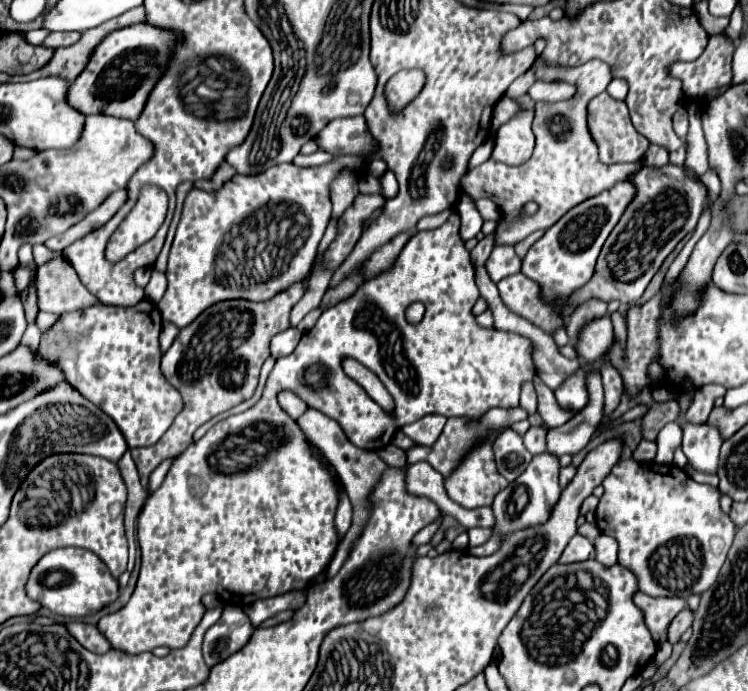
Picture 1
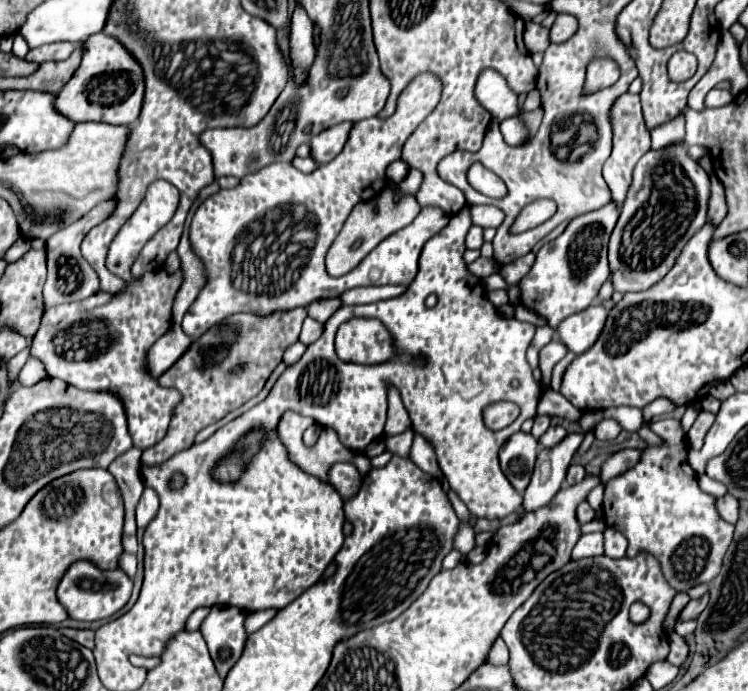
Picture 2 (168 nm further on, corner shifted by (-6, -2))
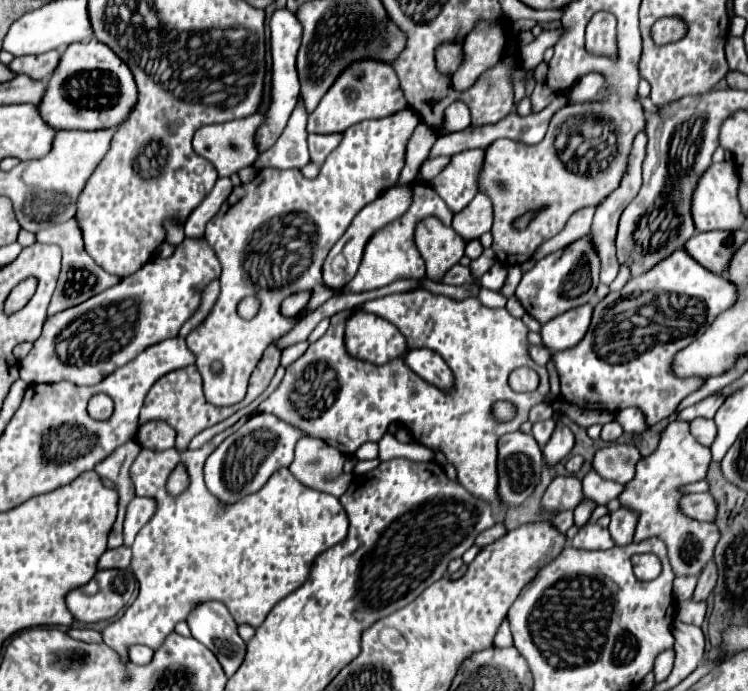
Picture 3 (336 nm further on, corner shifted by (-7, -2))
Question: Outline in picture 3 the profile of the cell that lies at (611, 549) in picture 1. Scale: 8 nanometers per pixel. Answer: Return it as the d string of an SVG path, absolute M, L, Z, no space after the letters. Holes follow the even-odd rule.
M625 506L615 510L611 514L611 524L609 524L609 532L611 532L615 544L617 546L631 544L635 526L637 526L637 514L635 514L635 510L629 510Z

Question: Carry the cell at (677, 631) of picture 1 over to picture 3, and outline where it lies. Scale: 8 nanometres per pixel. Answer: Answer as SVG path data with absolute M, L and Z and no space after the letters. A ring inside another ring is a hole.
M713 560L707 564L707 568L703 568L703 574L699 574L699 582L697 582L693 600L705 600L711 594L711 590L715 588L715 582L717 582L717 566Z

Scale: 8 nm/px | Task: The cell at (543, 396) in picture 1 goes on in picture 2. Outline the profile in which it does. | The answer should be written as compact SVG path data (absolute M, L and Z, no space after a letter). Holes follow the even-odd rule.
M596 410L596 412L582 412L582 416L578 418L578 426L582 430L592 430L598 426L598 422L604 418L604 412Z

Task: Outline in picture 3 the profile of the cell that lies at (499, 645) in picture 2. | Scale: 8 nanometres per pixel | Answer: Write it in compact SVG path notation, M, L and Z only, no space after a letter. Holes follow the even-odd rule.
M505 620L499 630L497 630L497 636L495 636L495 646L513 646L513 638L511 638L511 632L509 632L509 622Z

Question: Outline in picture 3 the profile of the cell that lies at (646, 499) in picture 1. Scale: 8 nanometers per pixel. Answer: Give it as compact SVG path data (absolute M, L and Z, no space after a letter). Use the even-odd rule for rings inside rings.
M673 420L663 430L657 450L651 456L641 458L635 478L625 486L625 492L619 496L623 506L639 512L639 524L633 542L641 542L653 536L661 538L669 550L669 560L677 576L699 576L703 566L713 558L715 544L719 540L719 530L713 522L691 520L679 512L681 494L677 488L705 478L709 464L711 450L707 446L701 446L691 436L687 422Z

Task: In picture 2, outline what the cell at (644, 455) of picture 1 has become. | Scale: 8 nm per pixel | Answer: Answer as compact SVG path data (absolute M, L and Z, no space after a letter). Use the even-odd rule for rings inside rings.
M626 448L626 450L620 450L616 452L614 456L610 456L602 470L600 470L600 476L602 476L602 484L606 484L610 478L626 472L628 468L632 468L642 456L642 450L634 450L634 448Z

